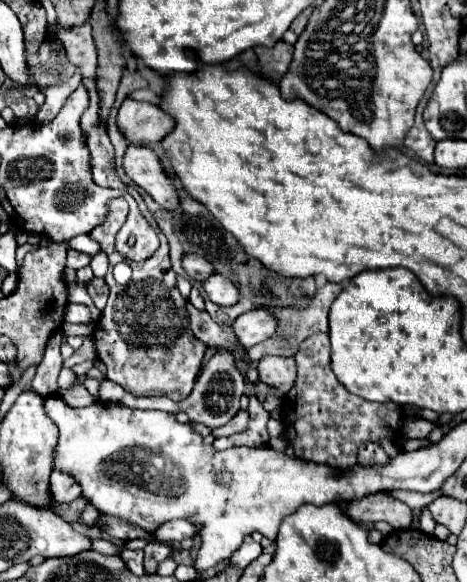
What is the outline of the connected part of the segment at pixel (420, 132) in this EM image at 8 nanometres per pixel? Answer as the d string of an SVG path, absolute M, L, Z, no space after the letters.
M426 91L426 95L422 97L422 101L418 103L416 123L414 123L414 127L408 131L408 137L406 137L404 145L406 145L408 149L412 149L414 153L418 153L418 157L424 159L426 163L432 163L436 141L428 135L428 131L426 131L426 127L424 127L424 121L422 121L422 111L424 111L424 107L426 107L426 103L428 103L428 97L430 97L430 93Z

